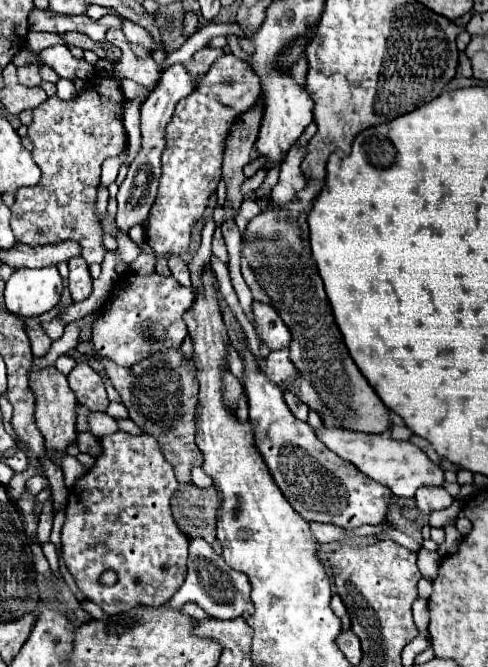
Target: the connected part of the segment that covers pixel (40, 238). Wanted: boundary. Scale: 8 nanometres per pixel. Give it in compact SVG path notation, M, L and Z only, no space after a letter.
M96 71L92 79L86 79L86 83L88 83L88 87L86 87L82 93L78 93L74 99L62 101L62 99L58 99L58 97L54 95L54 97L50 97L46 103L42 103L40 107L36 107L36 109L32 111L32 123L28 125L28 139L34 143L32 159L34 159L34 163L40 165L40 169L42 169L42 179L40 179L40 183L38 183L36 187L20 189L20 191L16 193L16 201L14 201L14 205L12 205L12 231L14 231L14 237L16 237L18 243L26 243L26 245L32 245L32 247L36 247L36 245L46 245L46 243L58 243L58 241L64 241L64 239L74 239L74 241L78 241L78 243L82 245L82 257L86 259L86 263L92 265L92 263L102 263L104 253L106 253L106 249L102 247L102 227L100 227L100 223L98 223L96 207L94 207L94 203L96 203L96 191L98 191L98 185L100 185L100 167L102 167L102 163L104 163L108 157L120 157L120 155L126 151L126 129L124 129L124 125L122 125L122 109L124 109L122 105L124 105L126 99L124 99L122 87L118 85L118 77L112 75L112 73L98 73L98 71Z

